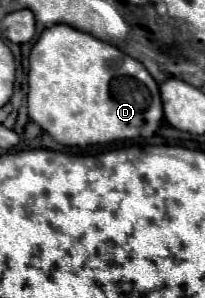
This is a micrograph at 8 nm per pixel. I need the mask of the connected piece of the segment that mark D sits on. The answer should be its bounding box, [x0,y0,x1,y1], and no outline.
[28,24,162,146]

